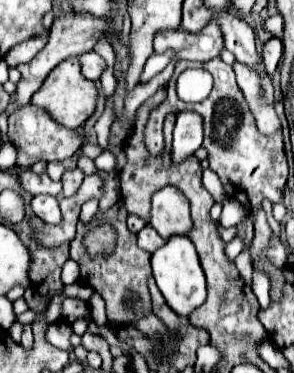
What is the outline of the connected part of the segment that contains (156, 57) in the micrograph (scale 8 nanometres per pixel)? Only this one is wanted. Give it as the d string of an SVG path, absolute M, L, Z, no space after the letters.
M165 52L165 54L153 54L149 60L147 60L147 64L145 64L145 68L143 68L143 76L141 76L141 80L139 80L139 84L147 84L155 74L159 74L167 64L169 64L169 60L173 58L173 52Z

